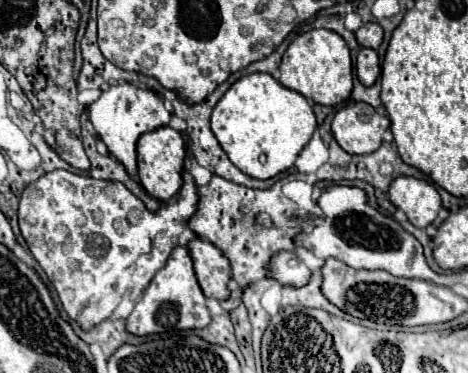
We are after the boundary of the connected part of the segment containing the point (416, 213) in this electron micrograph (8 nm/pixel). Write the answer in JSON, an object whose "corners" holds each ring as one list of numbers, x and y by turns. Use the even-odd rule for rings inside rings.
{"corners":[[398,176,394,178,388,194,394,206,404,210,404,214,416,228,426,228,428,224,432,224,438,216,438,210,442,208,438,190,424,178]]}

